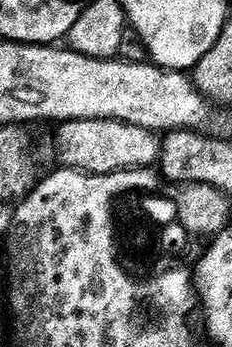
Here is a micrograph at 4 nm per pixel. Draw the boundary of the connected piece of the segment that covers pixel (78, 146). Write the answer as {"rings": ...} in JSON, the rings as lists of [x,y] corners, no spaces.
{"rings":[[[97,119],[96,121],[64,121],[58,126],[59,129],[59,153],[63,157],[62,164],[73,169],[82,169],[85,173],[122,173],[133,169],[145,169],[154,166],[158,162],[161,152],[161,141],[152,130],[142,129],[139,125],[126,125],[123,121],[106,121],[105,119]]]}

